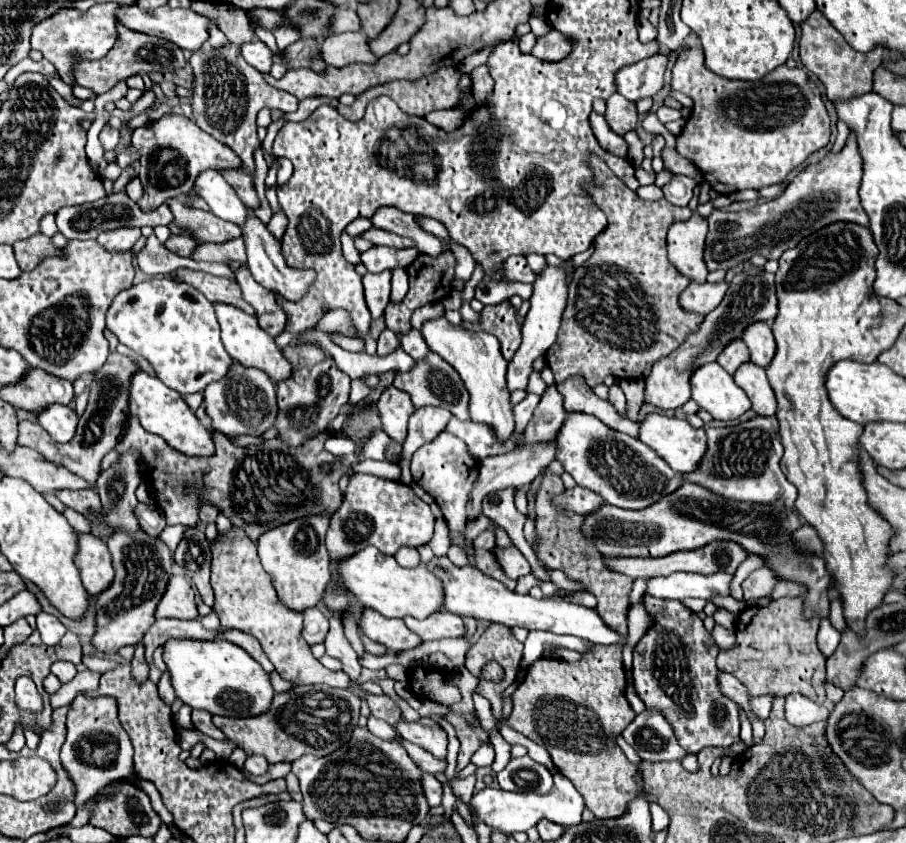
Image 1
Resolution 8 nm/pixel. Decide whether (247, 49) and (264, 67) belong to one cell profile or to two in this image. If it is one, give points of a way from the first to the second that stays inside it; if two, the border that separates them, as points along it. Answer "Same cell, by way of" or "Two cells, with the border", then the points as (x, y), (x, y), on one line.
Same cell, by way of (253, 59)

